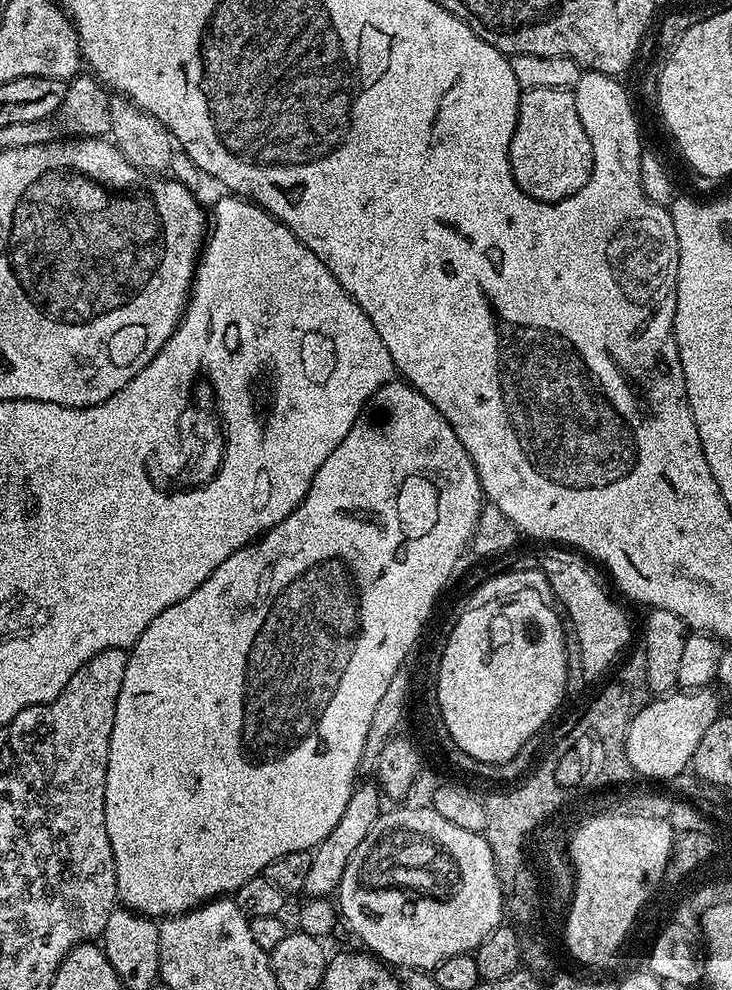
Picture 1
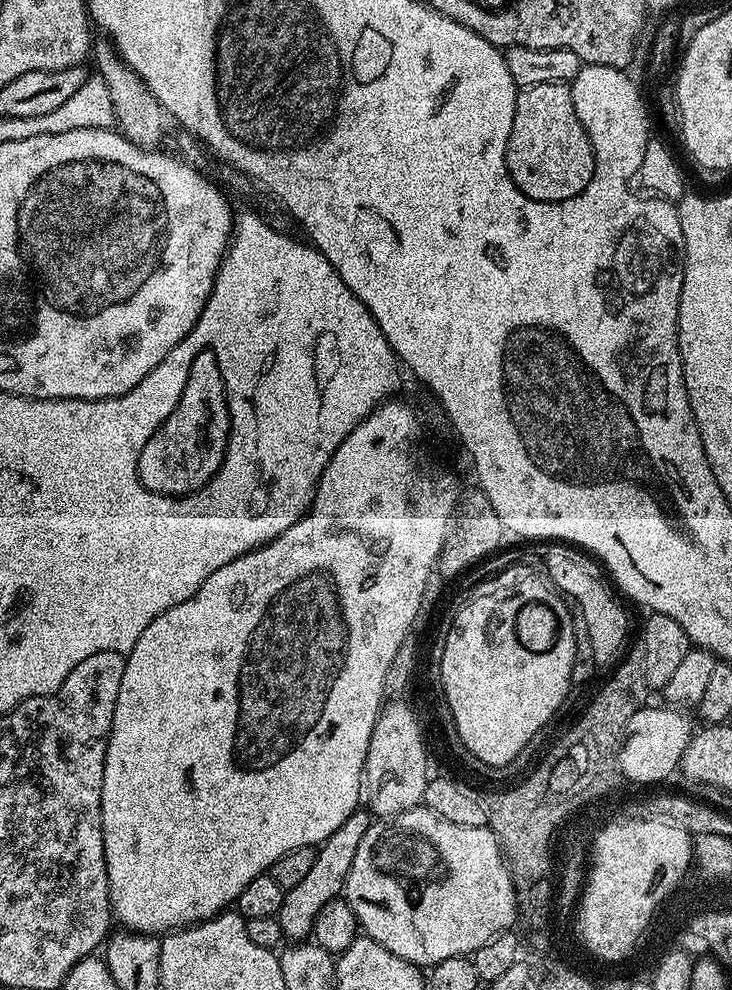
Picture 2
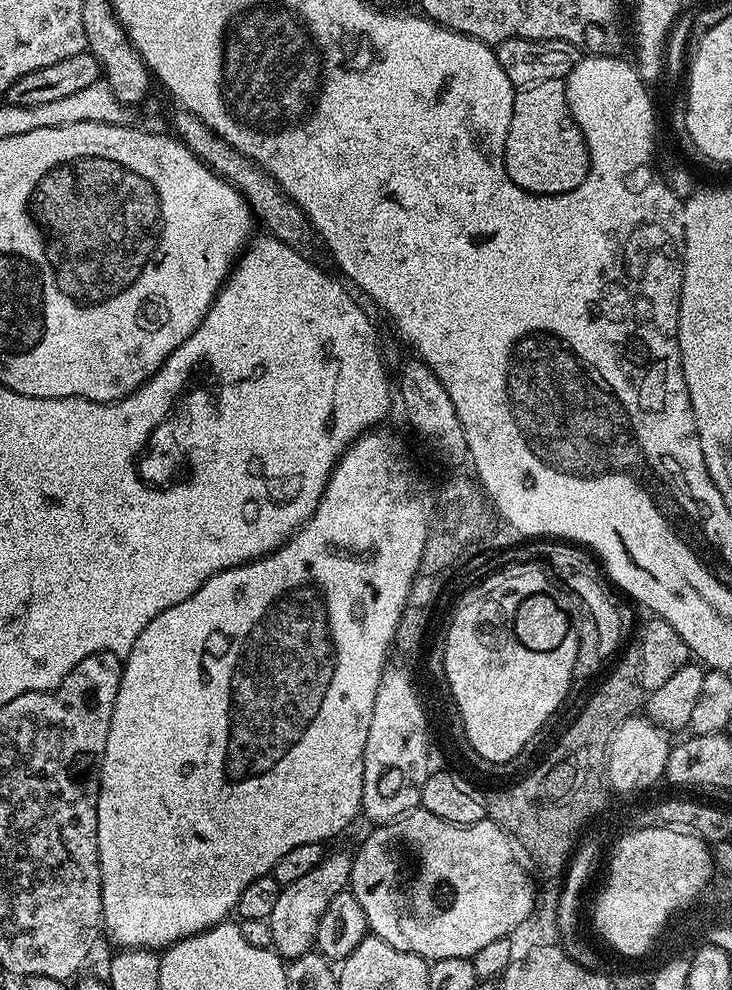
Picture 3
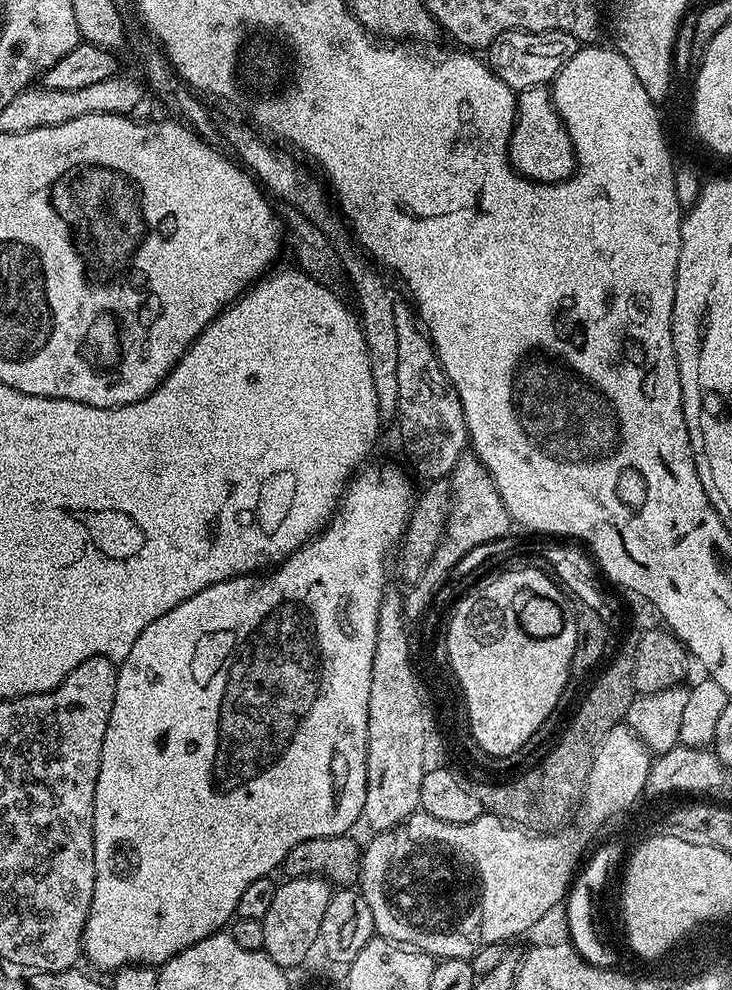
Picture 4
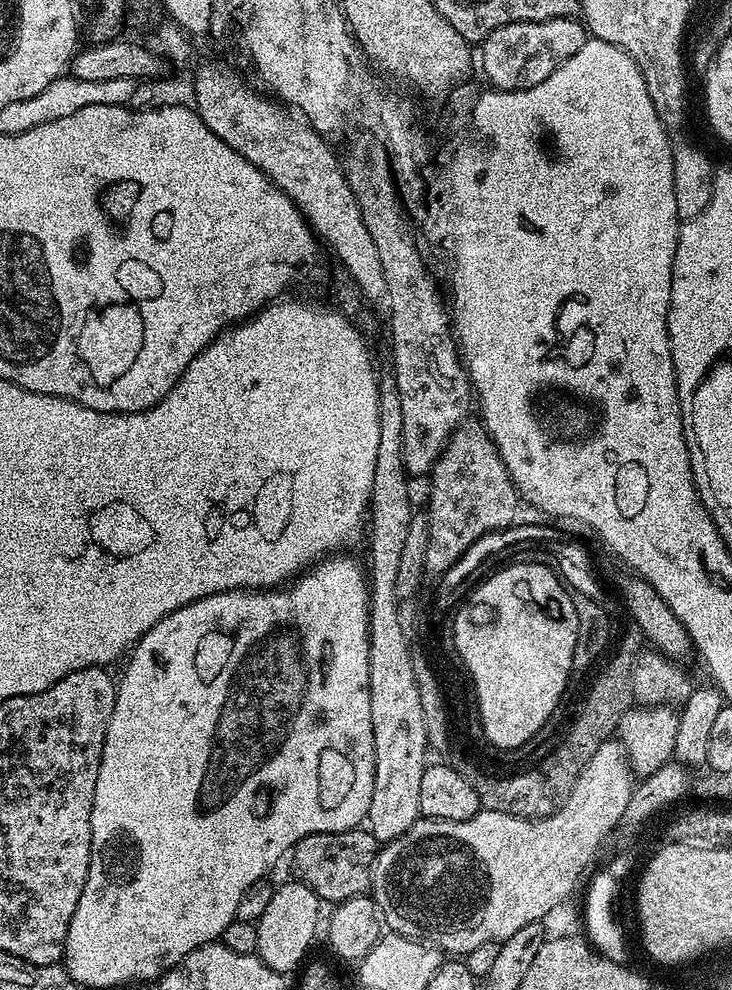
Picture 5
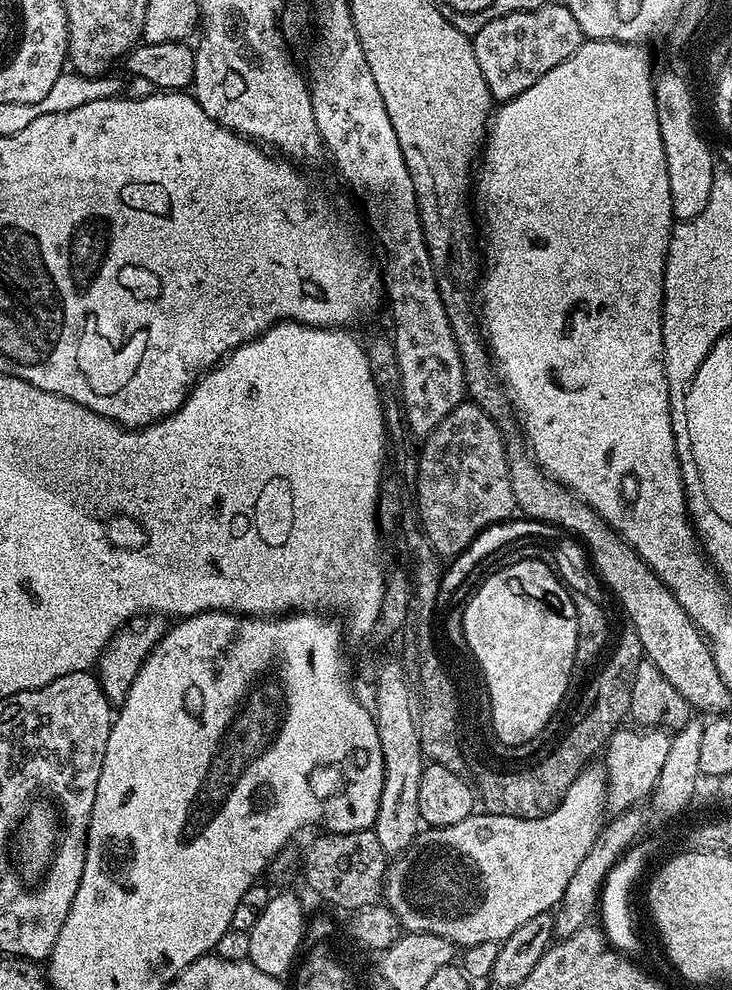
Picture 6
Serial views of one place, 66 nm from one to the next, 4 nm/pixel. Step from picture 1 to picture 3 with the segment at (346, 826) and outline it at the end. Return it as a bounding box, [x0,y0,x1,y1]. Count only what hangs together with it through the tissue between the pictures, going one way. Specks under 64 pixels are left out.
[267,851,352,962]

